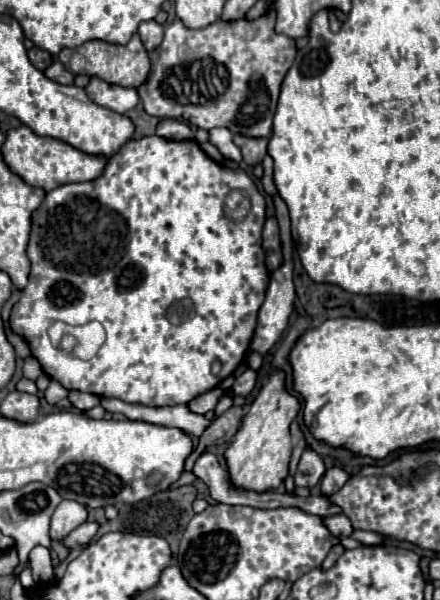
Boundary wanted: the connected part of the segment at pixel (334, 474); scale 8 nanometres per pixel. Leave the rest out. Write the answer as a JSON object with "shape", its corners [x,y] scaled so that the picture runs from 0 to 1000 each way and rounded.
{"shape":[[[743,782],[743,788],[730,798],[730,818],[734,825],[757,825],[766,815],[775,815],[775,808],[784,808],[784,802],[793,798],[793,792],[780,782]]]}

